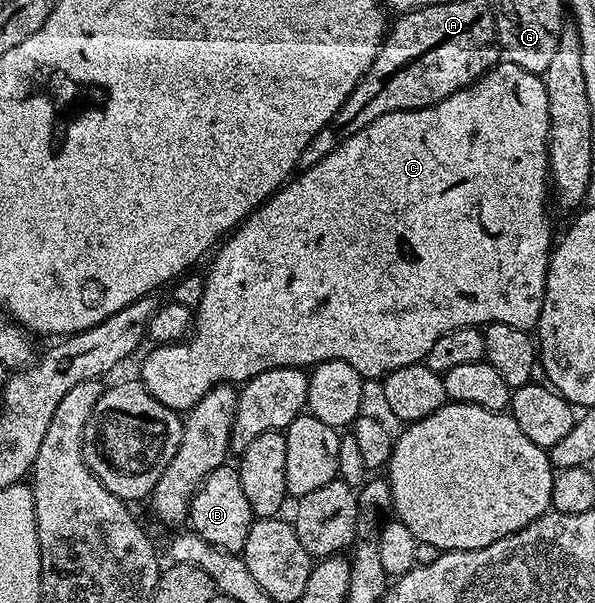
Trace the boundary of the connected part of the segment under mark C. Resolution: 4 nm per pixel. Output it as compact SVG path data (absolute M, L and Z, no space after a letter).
M507 59L501 60L495 67L489 69L484 76L479 77L472 85L468 85L464 89L457 91L454 95L442 99L437 105L431 105L425 109L394 111L393 113L387 113L378 119L374 119L374 123L362 127L362 131L358 131L354 135L344 138L337 149L330 151L330 155L326 155L326 159L322 159L322 163L297 172L291 180L281 185L259 209L253 209L240 222L235 232L215 250L215 253L217 252L216 258L213 259L212 266L206 269L204 290L202 291L200 300L196 303L194 320L190 326L191 336L182 341L175 341L172 345L158 345L149 348L149 353L145 355L144 362L140 365L139 380L142 382L144 388L148 390L148 393L154 395L154 399L158 399L158 403L162 403L166 407L177 411L187 411L194 408L198 403L198 399L202 399L202 395L209 393L215 385L250 381L254 375L262 375L262 371L313 367L322 364L326 360L344 360L350 366L354 367L364 379L370 379L370 377L382 379L390 371L398 371L402 367L421 364L425 355L430 351L430 347L434 347L434 343L438 343L438 339L442 339L442 335L446 335L452 329L470 329L473 327L493 325L493 323L506 323L510 327L518 327L525 331L535 330L537 323L540 321L540 312L542 311L542 303L544 302L544 288L546 287L546 279L548 278L548 258L551 257L554 248L552 221L548 218L548 201L550 205L550 178L548 176L549 131L550 103L546 95L543 76L539 73L526 71Z

